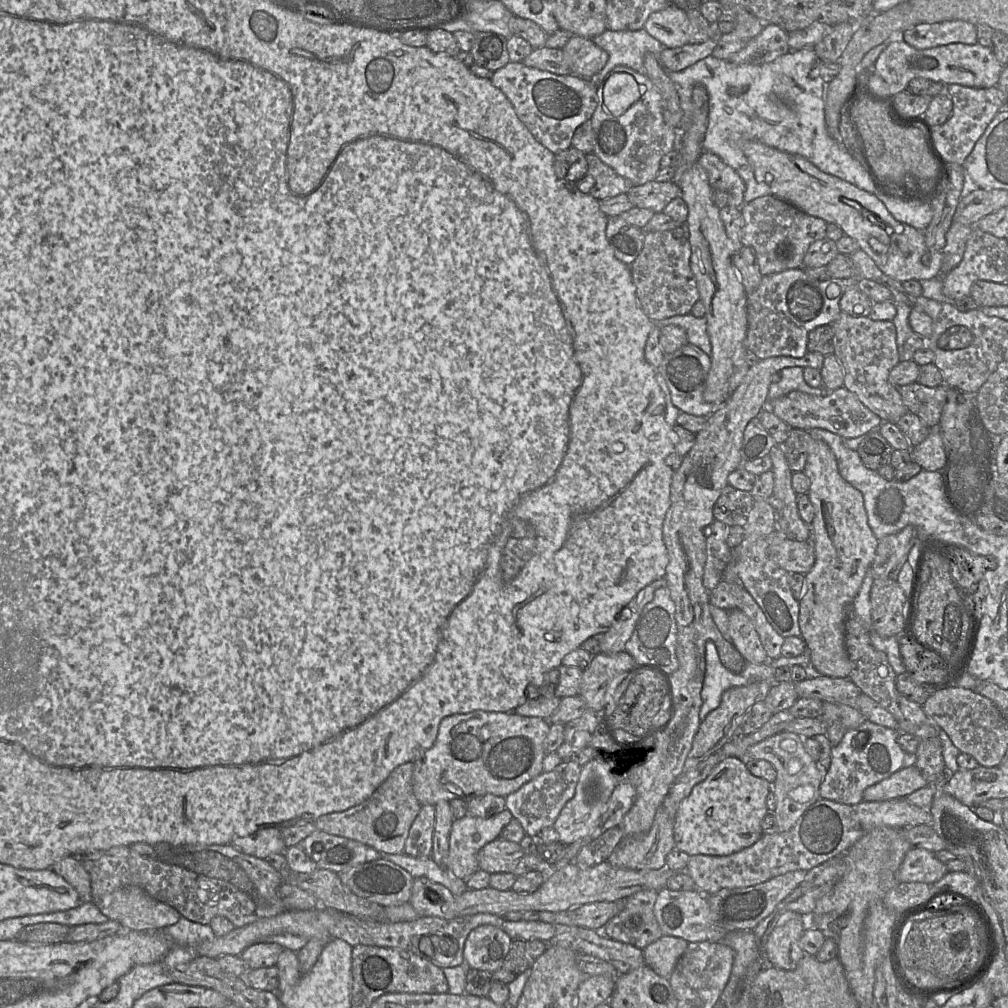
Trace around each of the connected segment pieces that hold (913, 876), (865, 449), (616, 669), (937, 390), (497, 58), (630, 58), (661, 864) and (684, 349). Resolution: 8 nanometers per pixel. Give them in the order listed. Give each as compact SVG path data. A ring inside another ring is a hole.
M912 847L904 857L897 872L899 883L922 882L935 884L948 873L936 854L919 847Z
M879 428L861 436L861 438L857 452L868 469L878 471L882 466L889 464L894 448L882 436Z
M626 651L616 654L599 653L592 657L590 665L583 671L580 694L587 709L602 713L605 694L610 682L618 675L631 671L638 665Z
M914 382L898 389L908 410L917 415L928 427L939 427L942 410L948 398L956 398L961 393L945 383L927 387Z
M491 31L473 33L475 33L475 42L470 53L475 64L495 72L510 62L508 39Z
M643 28L637 31L606 30L592 39L594 43L609 55L604 68L595 76L599 87L601 81L617 66L629 67L639 74L647 76L644 67L644 55L651 52L656 59L666 48Z
M662 804L655 813L650 830L642 835L624 835L607 862L613 867L628 870L661 870L666 868L666 856L675 848L673 826L674 819L667 813Z
M688 342L675 352L664 355L657 371L664 377L675 407L687 414L709 417L716 408L703 398L710 368L711 357L699 347Z

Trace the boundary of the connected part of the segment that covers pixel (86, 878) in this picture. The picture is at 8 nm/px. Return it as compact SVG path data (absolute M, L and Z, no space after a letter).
M64 857L54 863L50 869L63 877L76 889L81 902L92 902L90 875L84 868L79 857Z

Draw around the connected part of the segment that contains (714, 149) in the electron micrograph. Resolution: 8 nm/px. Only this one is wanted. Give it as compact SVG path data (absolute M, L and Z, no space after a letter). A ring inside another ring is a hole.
M813 47L790 50L774 61L761 65L737 65L709 55L681 71L667 71L667 75L677 89L684 112L693 113L694 86L705 86L708 93L708 126L703 152L717 155L742 178L746 185L744 204L771 194L767 184L757 182L749 160L740 149L740 142L755 140L780 151L800 155L821 171L874 194L897 221L923 231L933 217L931 201L902 200L884 195L876 188L858 157L829 135L824 112L826 84L820 77L810 77L817 62Z

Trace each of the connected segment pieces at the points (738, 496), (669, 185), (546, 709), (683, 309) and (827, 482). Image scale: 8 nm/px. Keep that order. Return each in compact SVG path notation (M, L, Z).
M726 485L714 505L714 519L725 523L728 527L744 527L754 502L750 492Z
M655 180L634 185L627 193L633 207L647 208L655 213L662 212L674 198L681 196L680 186L672 180Z
M528 686L526 696L526 702L513 711L524 717L539 717L549 720L558 709L561 702L561 699L547 686L539 688Z
M671 231L645 233L643 248L629 269L638 301L652 321L689 314L700 299L690 258L691 246L686 237L675 238Z
M812 440L804 473L810 480L808 496L815 509L811 523L815 563L805 574L805 590L799 600L801 637L809 650L811 673L849 678L851 662L845 647L845 621L871 568L878 539L868 524L862 493L842 478L836 458L825 442Z

